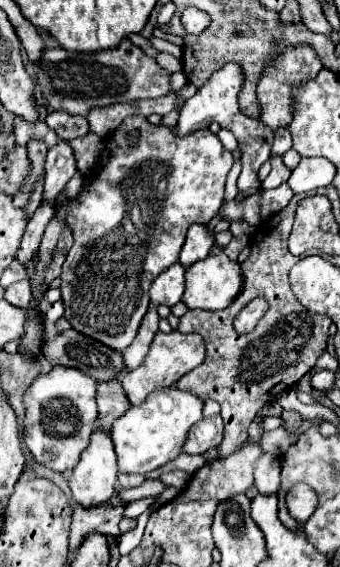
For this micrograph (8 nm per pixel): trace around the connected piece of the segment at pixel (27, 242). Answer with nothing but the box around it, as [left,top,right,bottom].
[16,201,54,265]

